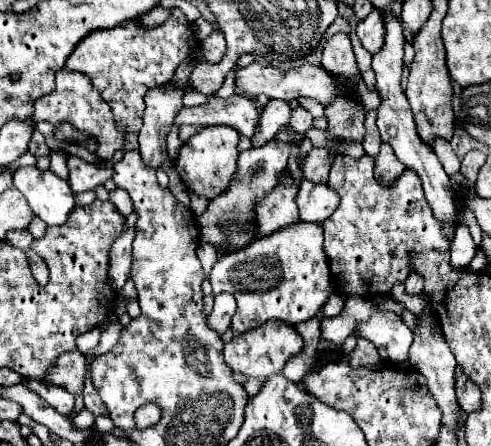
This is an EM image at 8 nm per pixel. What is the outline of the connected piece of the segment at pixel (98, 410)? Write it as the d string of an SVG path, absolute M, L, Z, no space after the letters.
M90 364L87 365L87 376L85 378L85 386L83 389L83 397L84 397L84 406L87 408L95 417L105 415L106 406L103 401L100 401L101 398L95 390L92 380L91 380L91 367Z

